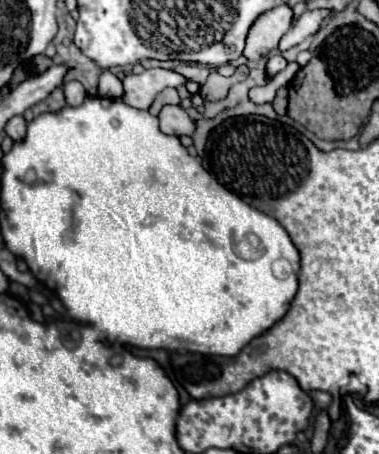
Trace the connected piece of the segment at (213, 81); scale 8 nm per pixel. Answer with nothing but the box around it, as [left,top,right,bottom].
[200,66,246,100]

